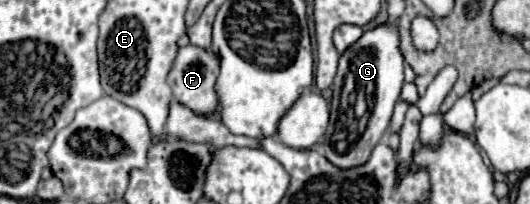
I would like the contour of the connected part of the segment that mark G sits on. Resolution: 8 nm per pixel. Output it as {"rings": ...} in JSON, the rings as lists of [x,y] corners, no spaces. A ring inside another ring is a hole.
{"rings":[[[384,22],[364,30],[364,34],[340,56],[338,72],[332,82],[330,124],[324,136],[322,154],[340,168],[364,164],[390,124],[392,110],[400,98],[402,84],[404,56],[400,52],[398,26],[394,22]],[[362,98],[366,98],[364,112],[358,110],[360,102],[364,102]]]}

